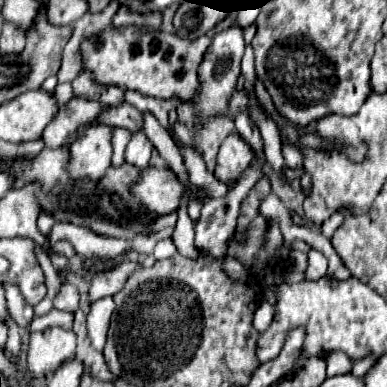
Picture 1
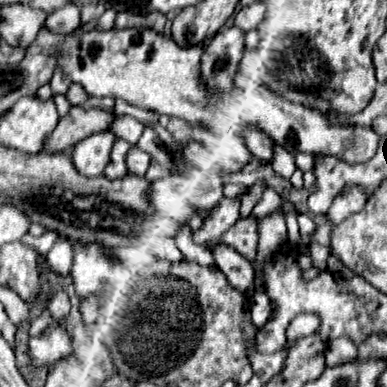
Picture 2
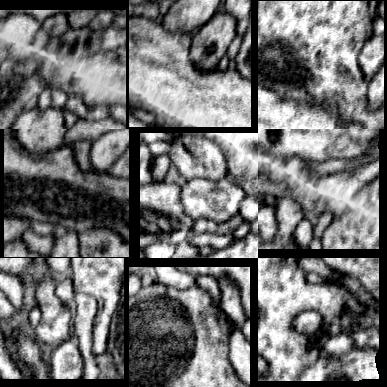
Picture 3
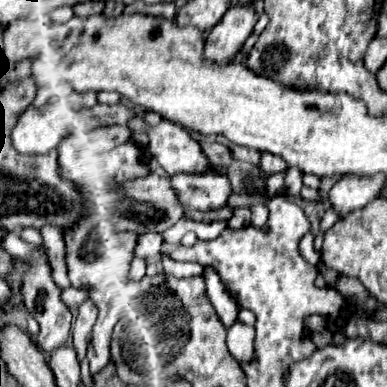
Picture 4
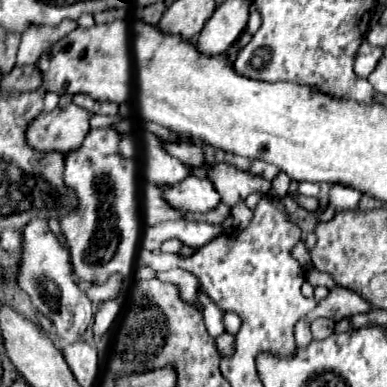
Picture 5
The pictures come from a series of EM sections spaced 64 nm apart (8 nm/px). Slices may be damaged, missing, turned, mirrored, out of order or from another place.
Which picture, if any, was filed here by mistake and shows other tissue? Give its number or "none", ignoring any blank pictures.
none

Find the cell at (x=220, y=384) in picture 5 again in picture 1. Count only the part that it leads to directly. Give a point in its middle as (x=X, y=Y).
(x=180, y=330)

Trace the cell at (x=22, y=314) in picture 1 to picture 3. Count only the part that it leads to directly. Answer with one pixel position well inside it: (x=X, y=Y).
(x=10, y=284)

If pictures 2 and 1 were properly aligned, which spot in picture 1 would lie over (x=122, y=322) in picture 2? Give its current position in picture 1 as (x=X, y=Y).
(x=122, y=329)

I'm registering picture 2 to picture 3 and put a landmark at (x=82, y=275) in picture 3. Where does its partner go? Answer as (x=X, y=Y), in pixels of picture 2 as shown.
(x=80, y=286)

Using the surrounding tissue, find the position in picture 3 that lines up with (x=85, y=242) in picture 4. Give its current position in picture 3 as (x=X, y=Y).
(x=93, y=239)

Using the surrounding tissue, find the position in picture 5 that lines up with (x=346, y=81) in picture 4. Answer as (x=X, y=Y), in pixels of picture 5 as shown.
(x=339, y=84)

